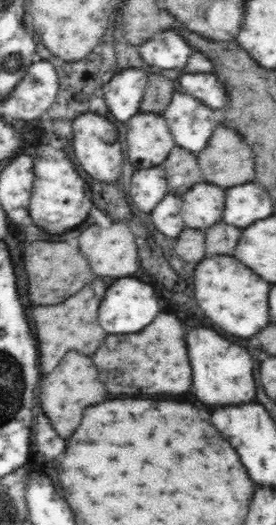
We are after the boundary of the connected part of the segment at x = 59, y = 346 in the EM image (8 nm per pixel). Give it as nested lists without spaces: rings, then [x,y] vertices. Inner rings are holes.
[[[96,278],[94,282],[86,284],[80,292],[66,298],[62,304],[36,306],[36,308],[30,310],[30,318],[34,322],[36,338],[38,338],[42,374],[54,370],[68,350],[78,350],[78,352],[86,352],[86,354],[96,352],[102,338],[106,336],[102,332],[102,328],[98,326],[98,320],[96,320],[96,312],[98,312],[98,306],[100,306],[102,298],[104,298],[106,288],[108,288],[108,284],[102,282],[100,278]]]

